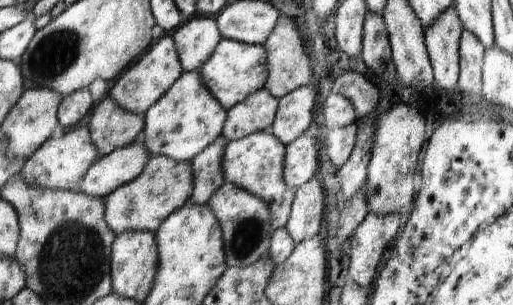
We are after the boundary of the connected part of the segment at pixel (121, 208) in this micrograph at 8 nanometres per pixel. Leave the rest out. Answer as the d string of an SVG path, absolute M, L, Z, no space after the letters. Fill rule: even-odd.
M153 155L141 176L106 196L106 221L116 236L125 231L155 233L172 212L179 211L190 202L193 192L194 168L191 162L178 161L165 155Z

